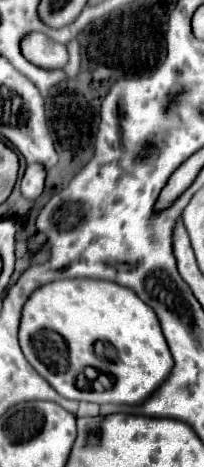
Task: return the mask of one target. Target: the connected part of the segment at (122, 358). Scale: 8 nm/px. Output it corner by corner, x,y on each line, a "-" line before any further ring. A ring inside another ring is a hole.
61,280
37,288
23,306
19,344
29,364
63,398
77,402
143,404
173,368
155,312
131,288
107,280
-
45,330
59,336
45,336

